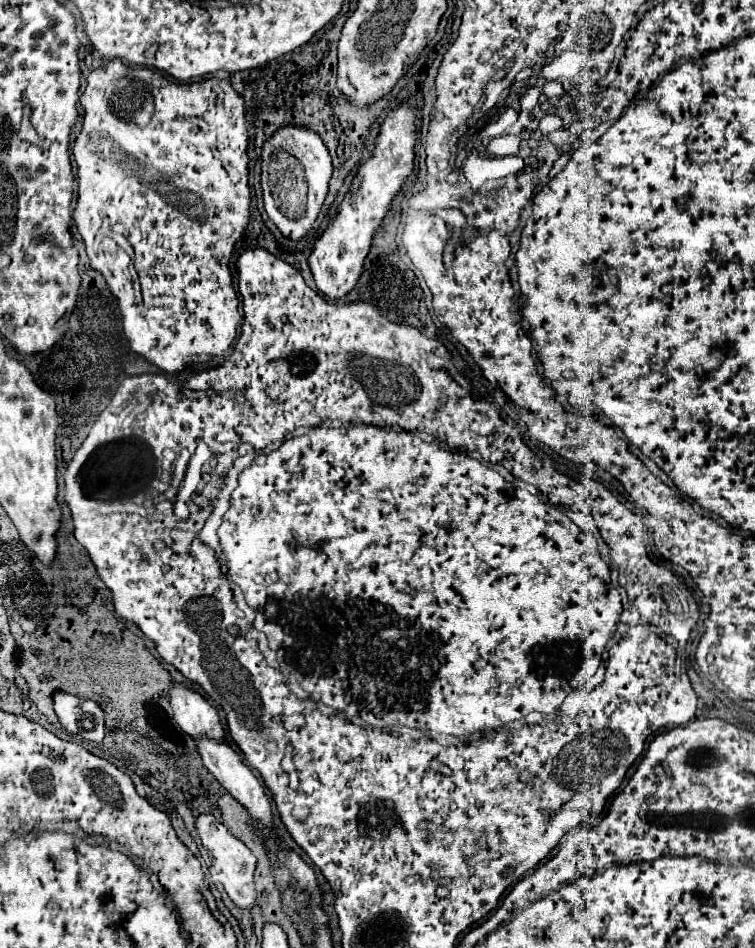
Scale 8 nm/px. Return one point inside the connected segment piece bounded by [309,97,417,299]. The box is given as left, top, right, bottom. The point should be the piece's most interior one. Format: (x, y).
(337, 260)

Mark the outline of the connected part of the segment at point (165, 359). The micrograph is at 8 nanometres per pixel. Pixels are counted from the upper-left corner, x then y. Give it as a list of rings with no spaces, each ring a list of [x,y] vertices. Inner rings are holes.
[[[119,59],[107,61],[105,65],[93,69],[87,75],[87,85],[85,91],[81,93],[81,107],[83,107],[83,127],[75,139],[73,147],[73,157],[77,163],[77,181],[79,181],[79,199],[73,211],[75,225],[85,241],[85,251],[91,261],[91,267],[99,271],[111,295],[117,299],[117,307],[121,309],[123,317],[123,333],[129,341],[129,349],[149,363],[157,365],[161,371],[177,375],[189,367],[197,367],[201,363],[207,363],[213,357],[223,357],[225,351],[231,347],[231,343],[237,337],[237,329],[241,325],[241,315],[239,315],[239,299],[233,287],[231,279],[231,269],[229,269],[229,259],[235,251],[235,243],[243,239],[245,229],[251,219],[251,191],[249,191],[249,155],[247,155],[247,145],[249,145],[249,123],[247,123],[247,107],[243,97],[233,89],[233,85],[225,79],[203,79],[197,83],[179,83],[163,77],[159,71],[151,71],[147,67],[135,67],[135,65],[125,65]],[[145,103],[153,103],[153,117],[145,125]],[[119,235],[133,247],[135,251],[135,267],[139,271],[139,281],[141,281],[141,295],[143,301],[135,305],[133,301],[133,279],[129,273],[129,263],[131,257],[129,253],[119,245]]]

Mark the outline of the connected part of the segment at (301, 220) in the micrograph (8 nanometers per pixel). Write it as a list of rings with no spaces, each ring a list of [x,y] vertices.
[[[283,127],[265,141],[261,169],[261,187],[269,219],[285,237],[301,241],[313,229],[313,223],[329,193],[333,165],[327,147],[323,145],[321,137],[309,129]]]

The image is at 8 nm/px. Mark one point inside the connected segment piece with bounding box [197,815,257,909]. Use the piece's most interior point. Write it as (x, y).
(234, 863)

